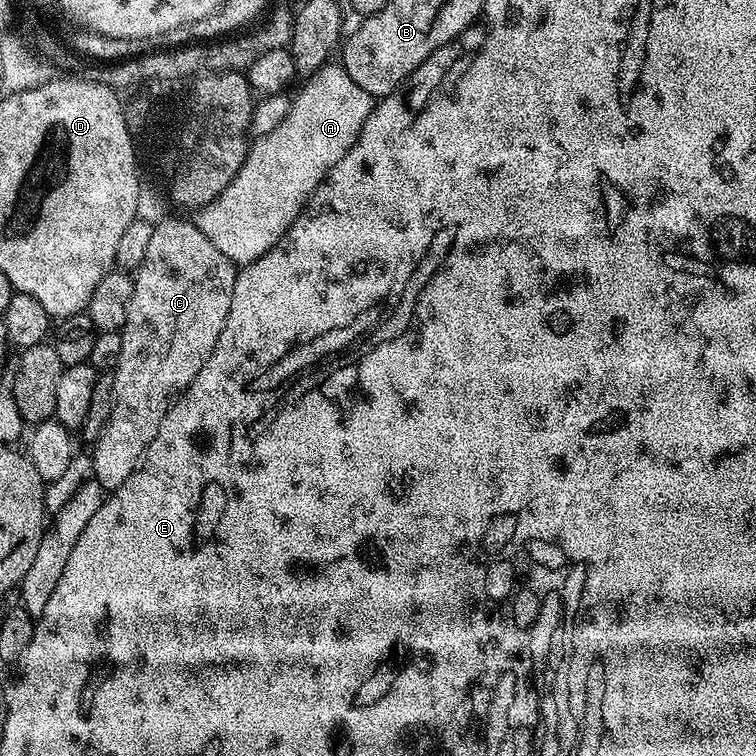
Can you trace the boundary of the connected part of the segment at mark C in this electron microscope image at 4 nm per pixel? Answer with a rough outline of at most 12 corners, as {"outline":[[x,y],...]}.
{"outline":[[191,219],[153,223],[115,403],[115,490],[206,366],[238,271]]}

